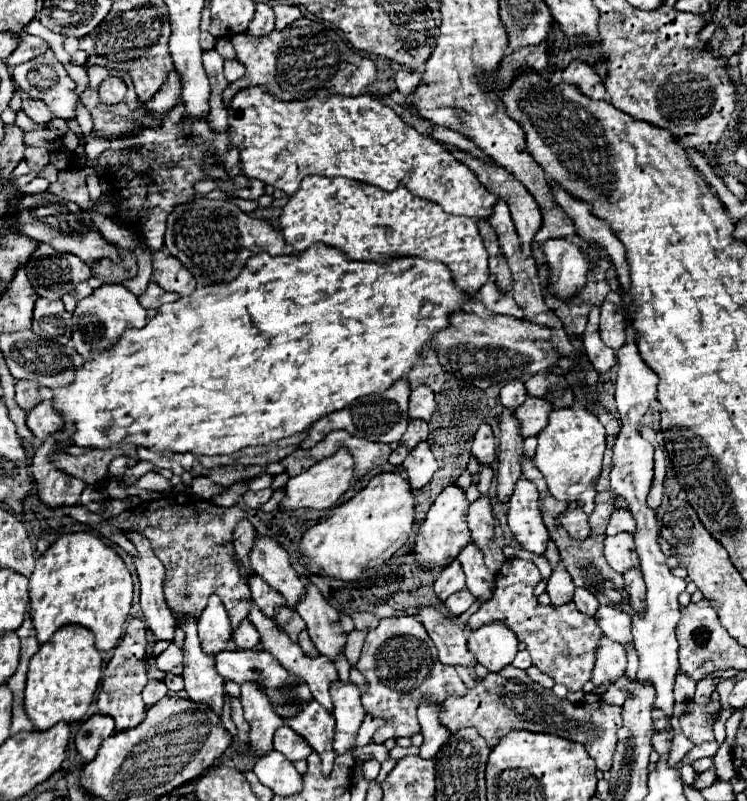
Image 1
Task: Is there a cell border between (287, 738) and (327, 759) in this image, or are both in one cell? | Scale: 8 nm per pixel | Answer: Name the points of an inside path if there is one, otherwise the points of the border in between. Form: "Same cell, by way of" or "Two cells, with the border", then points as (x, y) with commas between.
Two cells, with the border (286, 723), (296, 734), (304, 738), (313, 752)

